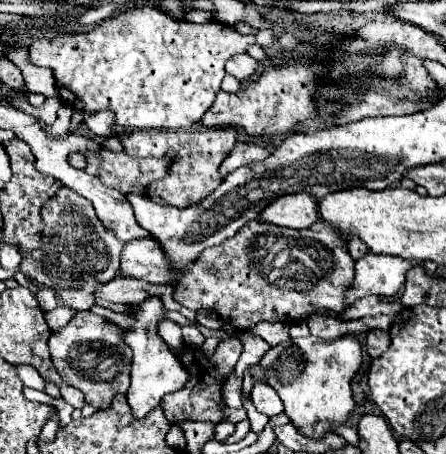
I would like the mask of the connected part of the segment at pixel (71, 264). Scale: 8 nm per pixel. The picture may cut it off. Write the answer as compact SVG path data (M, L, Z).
M60 187L56 195L46 201L40 209L40 219L40 245L24 255L20 271L36 283L50 287L66 307L88 311L94 305L94 287L116 277L124 243L100 225L92 203L68 187Z

